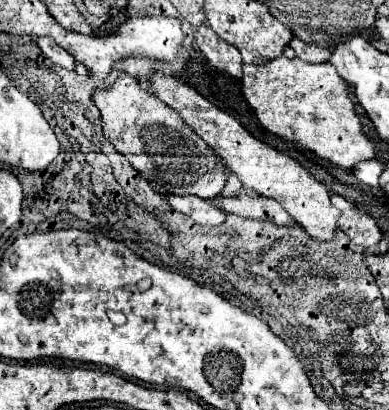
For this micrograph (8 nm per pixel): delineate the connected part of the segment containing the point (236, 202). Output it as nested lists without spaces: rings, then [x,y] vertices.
[[[239,191],[235,197],[223,197],[219,203],[227,213],[233,213],[233,215],[241,215],[249,219],[263,219],[281,227],[295,225],[293,217],[279,203],[275,203],[275,199],[249,197],[245,191]]]

